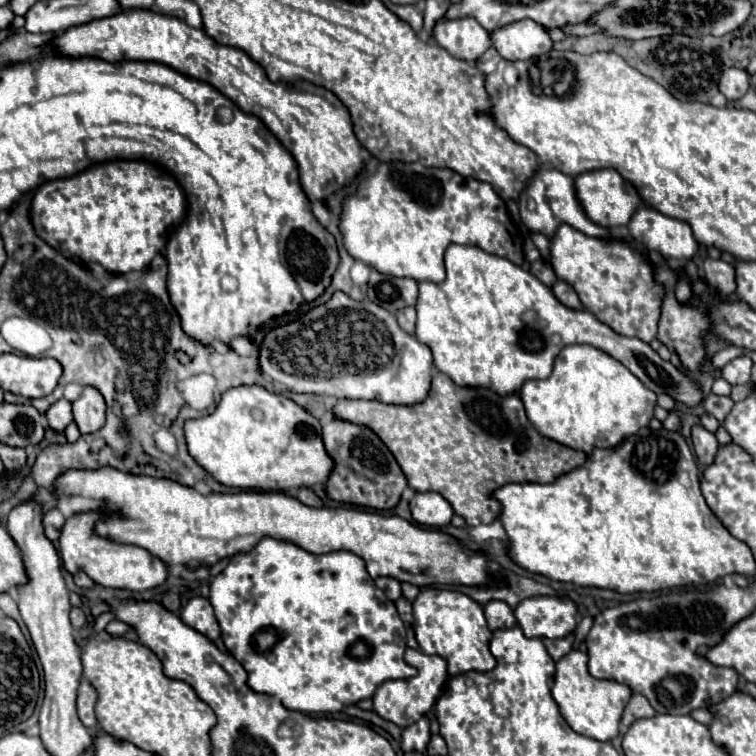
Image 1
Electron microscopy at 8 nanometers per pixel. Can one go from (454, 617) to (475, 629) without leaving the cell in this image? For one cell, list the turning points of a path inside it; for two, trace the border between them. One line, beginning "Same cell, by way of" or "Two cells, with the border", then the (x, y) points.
Same cell, by way of (463, 621)

